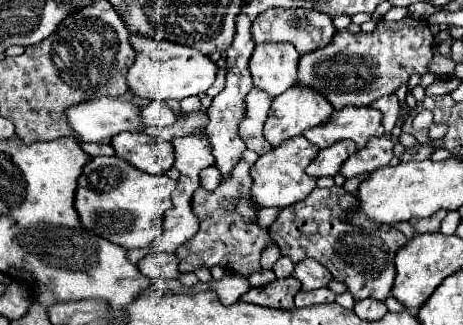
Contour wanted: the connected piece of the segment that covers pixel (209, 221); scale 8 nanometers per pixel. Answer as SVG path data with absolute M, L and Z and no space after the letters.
M198 187L192 199L194 215L200 221L200 231L184 243L176 255L180 259L180 273L194 271L198 267L214 267L220 265L228 271L236 271L242 275L250 275L260 271L260 253L264 247L272 243L268 229L256 225L258 211L254 209L256 203L250 201L220 201L220 203L204 203L204 189Z

